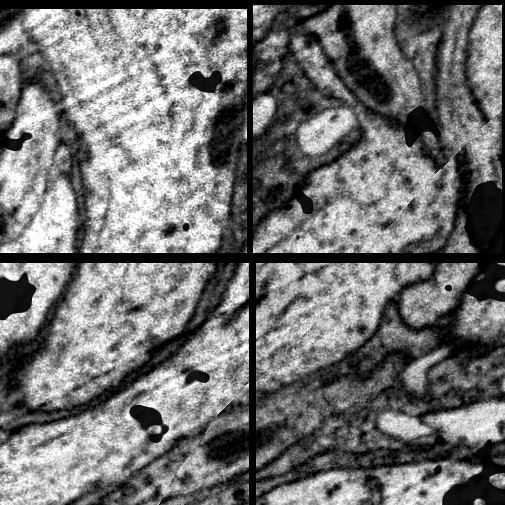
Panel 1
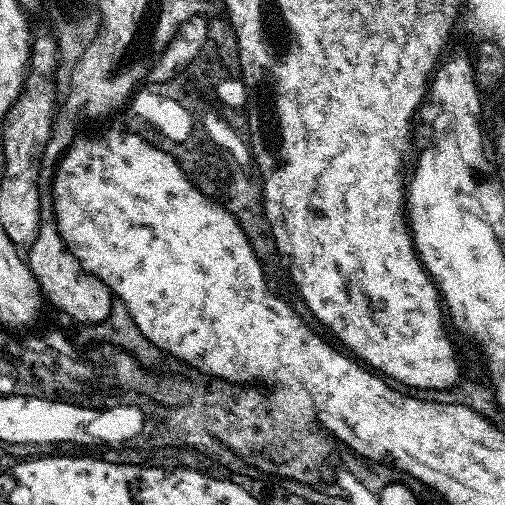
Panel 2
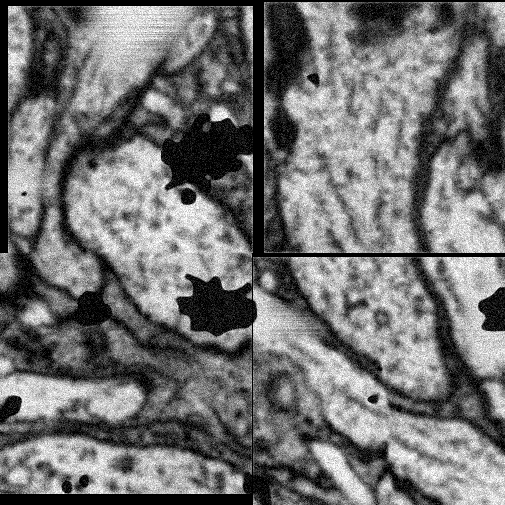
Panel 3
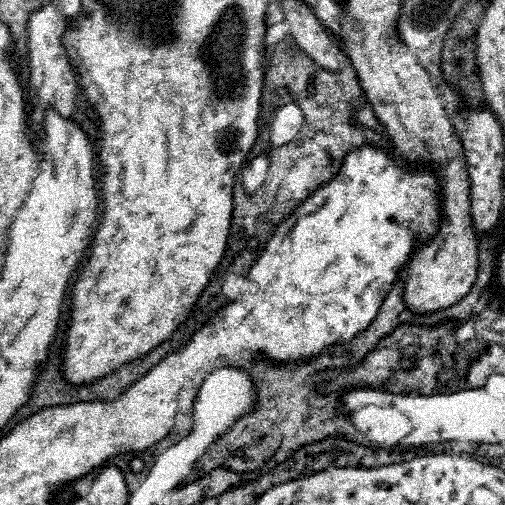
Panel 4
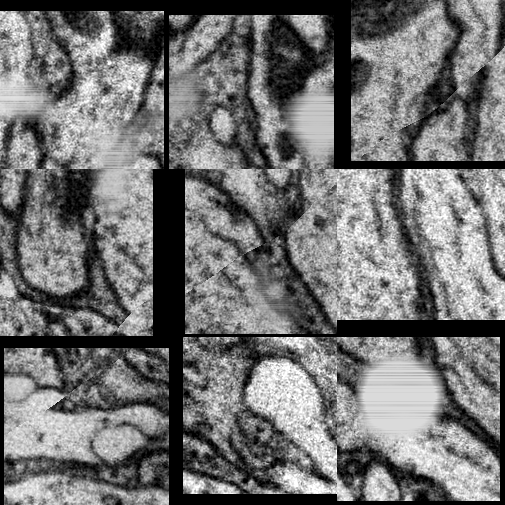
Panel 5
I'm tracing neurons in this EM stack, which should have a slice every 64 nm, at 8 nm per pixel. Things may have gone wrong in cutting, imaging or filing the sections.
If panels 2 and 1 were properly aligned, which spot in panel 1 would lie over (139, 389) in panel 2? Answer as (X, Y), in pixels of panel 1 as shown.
(375, 389)

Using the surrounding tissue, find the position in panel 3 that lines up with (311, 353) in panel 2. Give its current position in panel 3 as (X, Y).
(308, 347)

